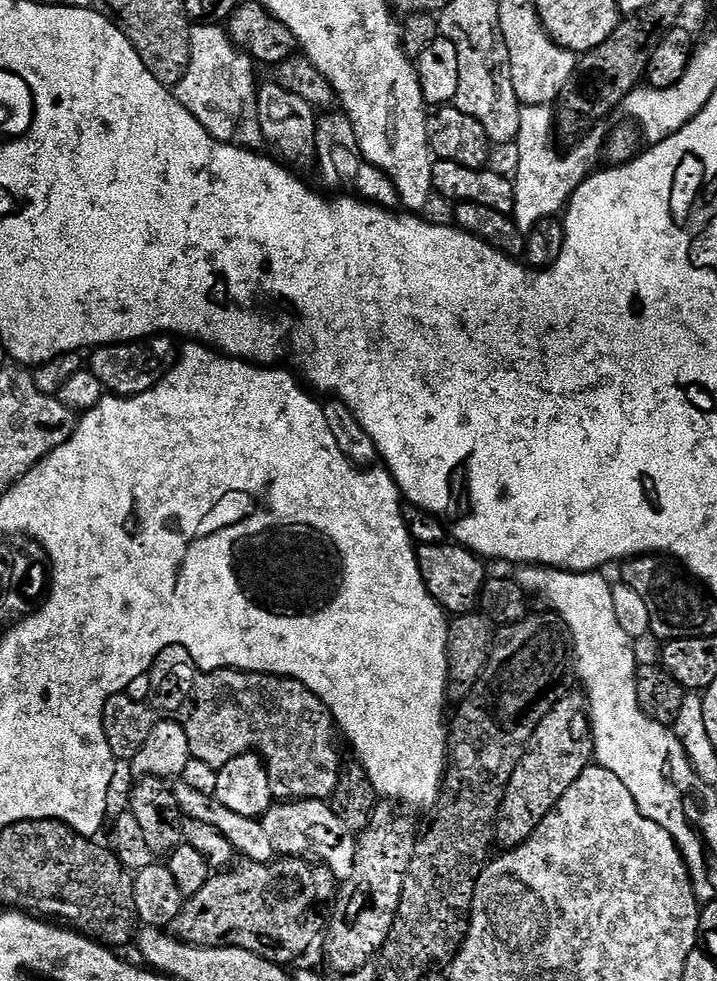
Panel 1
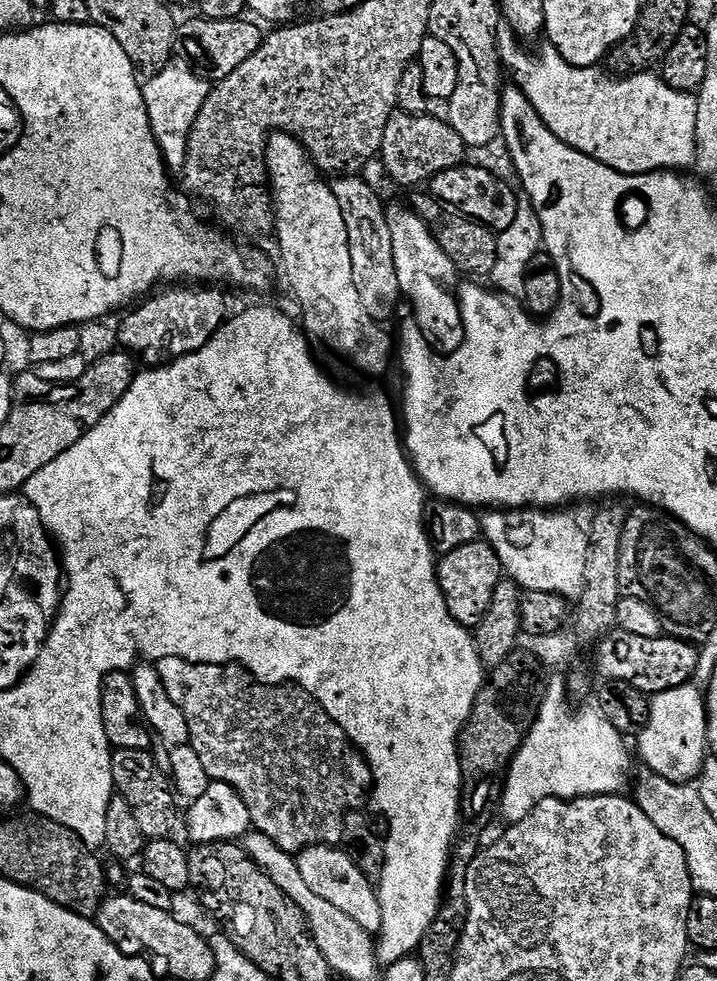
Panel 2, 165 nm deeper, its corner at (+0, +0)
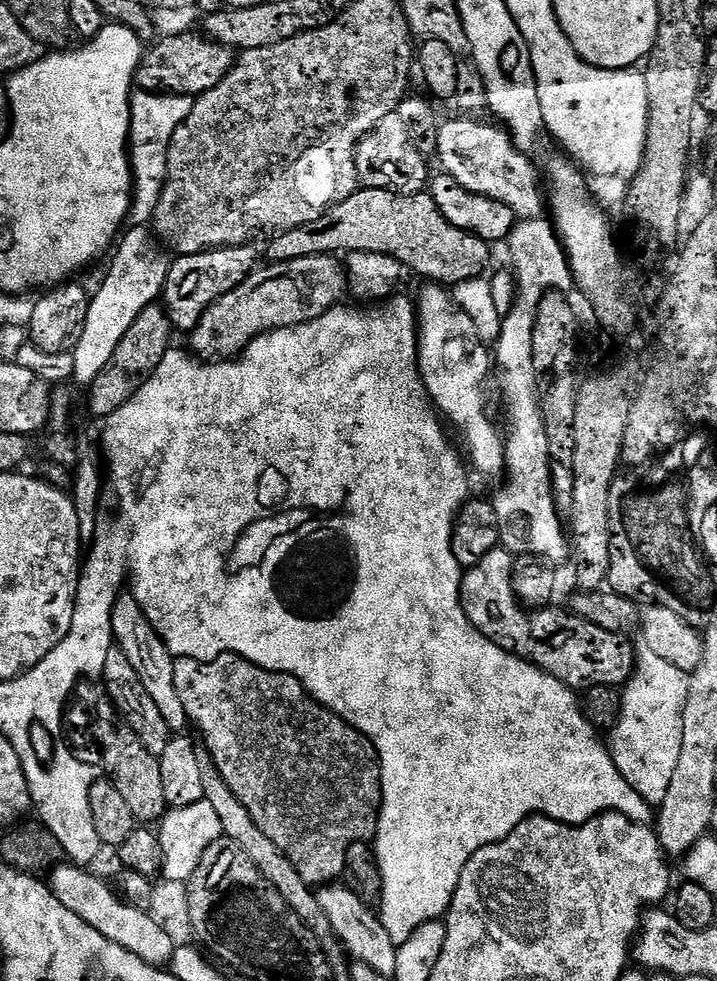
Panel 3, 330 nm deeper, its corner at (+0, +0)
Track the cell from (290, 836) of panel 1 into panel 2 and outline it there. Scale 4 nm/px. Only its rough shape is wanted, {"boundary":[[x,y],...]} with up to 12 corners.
{"boundary":[[313,844],[295,857],[319,897],[379,933],[373,881],[343,847]]}

